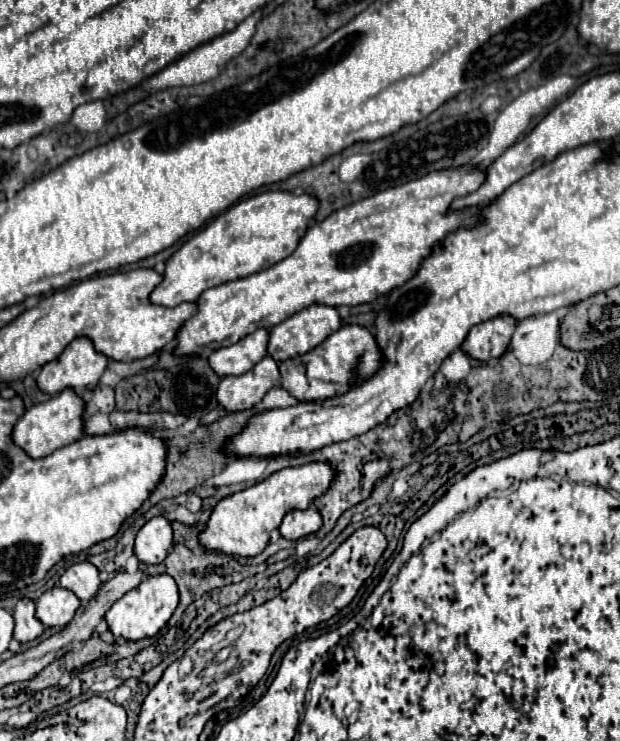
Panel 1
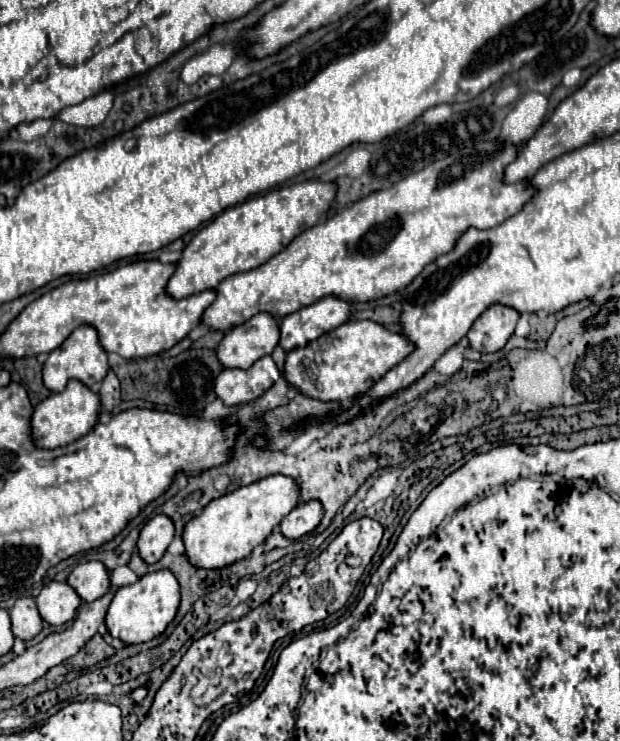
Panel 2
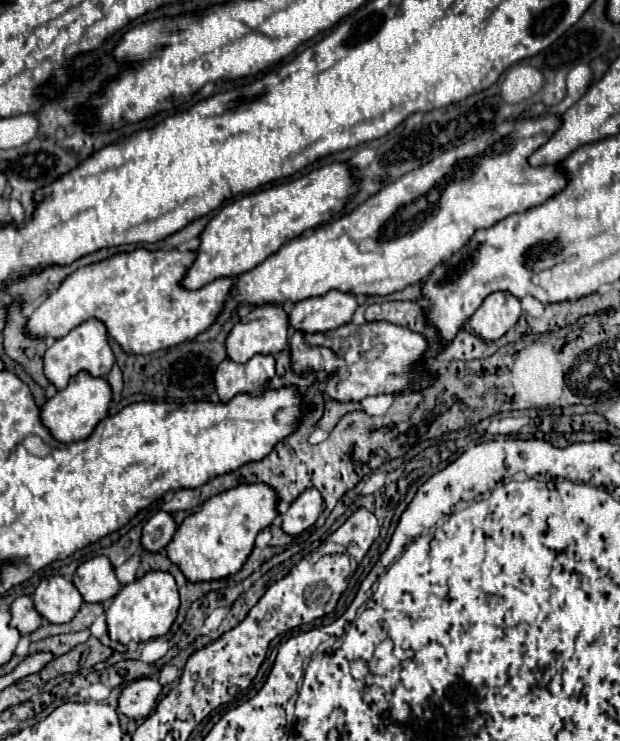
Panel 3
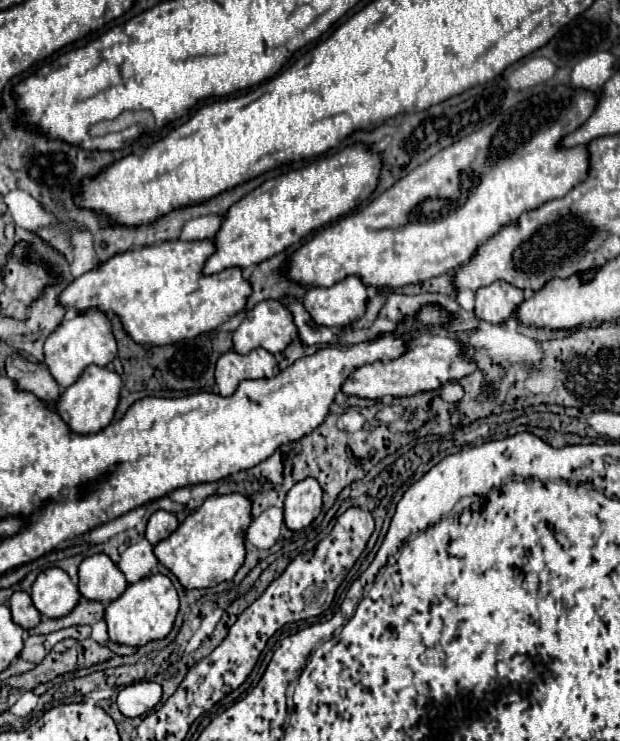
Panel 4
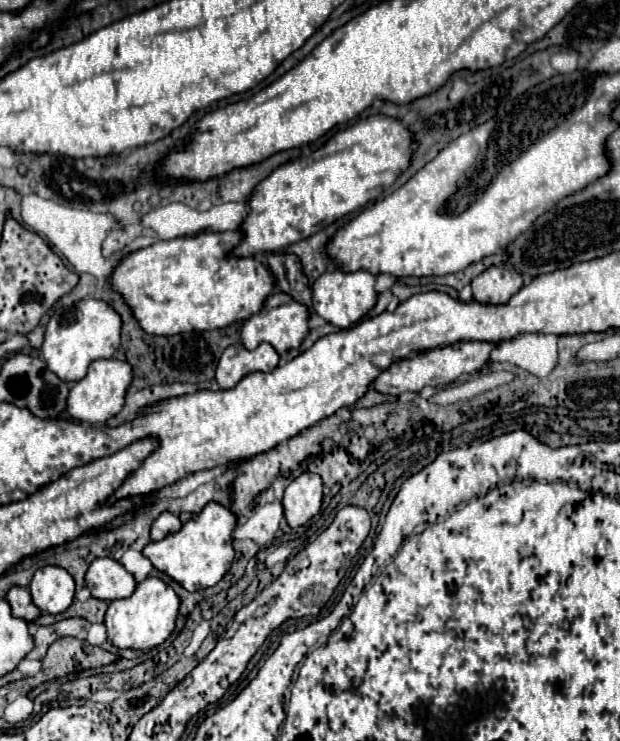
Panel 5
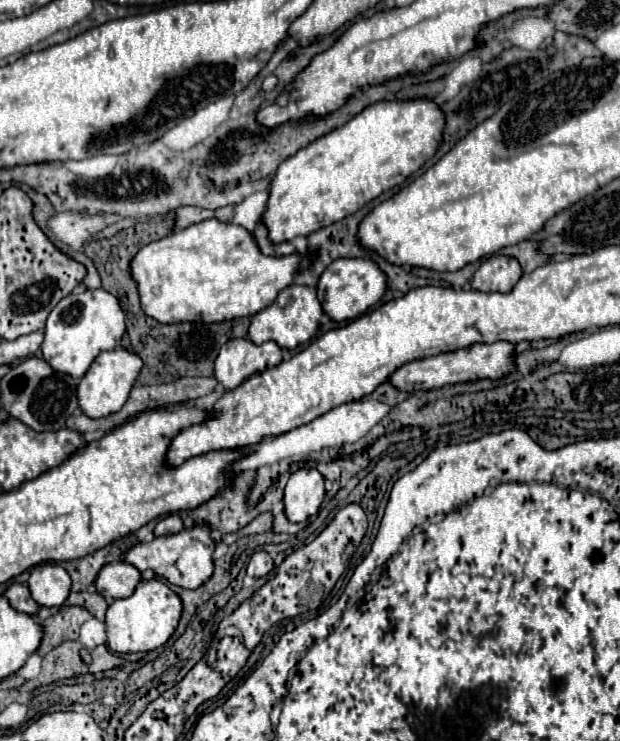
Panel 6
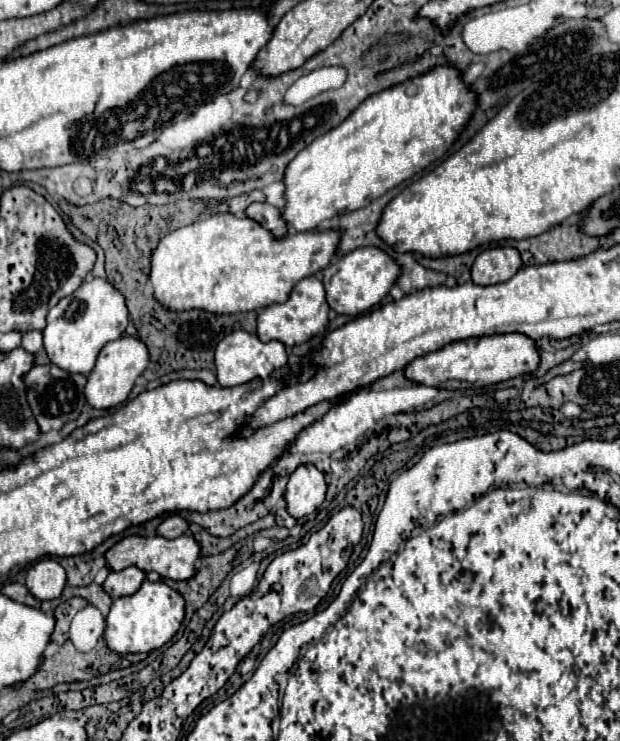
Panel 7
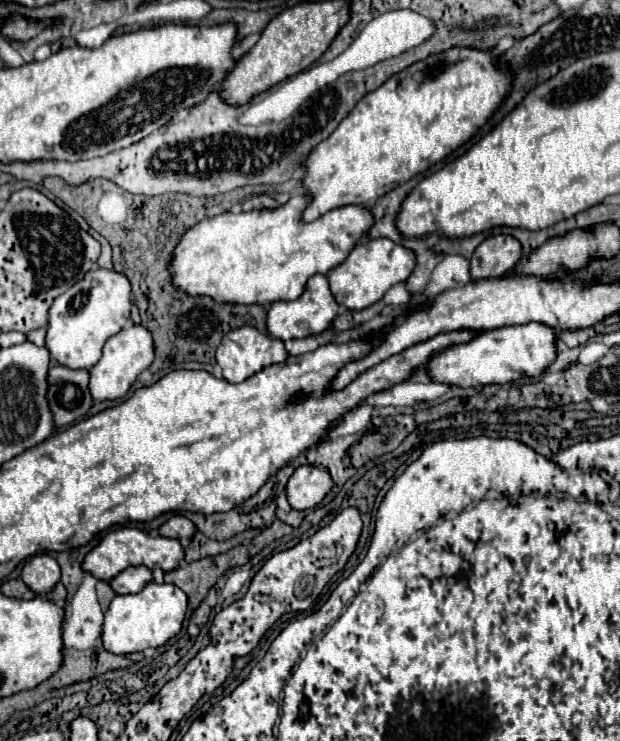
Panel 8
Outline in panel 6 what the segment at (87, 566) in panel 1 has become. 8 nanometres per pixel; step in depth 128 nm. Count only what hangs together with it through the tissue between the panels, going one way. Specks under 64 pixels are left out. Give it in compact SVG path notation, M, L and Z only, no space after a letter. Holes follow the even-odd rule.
M120 562L106 564L98 578L96 578L96 592L102 594L106 600L116 600L116 598L128 598L138 582L142 580L140 570L136 566L116 566Z

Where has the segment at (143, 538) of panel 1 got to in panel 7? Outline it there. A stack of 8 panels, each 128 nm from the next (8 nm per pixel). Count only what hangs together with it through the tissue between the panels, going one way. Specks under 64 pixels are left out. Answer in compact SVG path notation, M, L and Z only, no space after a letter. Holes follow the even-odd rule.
M172 514L168 516L160 526L158 526L158 534L164 536L164 538L178 538L182 536L184 532L188 532L188 522L178 516L178 514Z

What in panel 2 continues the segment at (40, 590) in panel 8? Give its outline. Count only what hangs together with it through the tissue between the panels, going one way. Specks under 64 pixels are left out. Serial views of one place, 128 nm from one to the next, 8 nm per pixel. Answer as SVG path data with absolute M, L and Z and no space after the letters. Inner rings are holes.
M48 582L42 592L36 596L36 606L40 616L52 624L66 624L76 616L78 606L82 604L76 590L66 582Z

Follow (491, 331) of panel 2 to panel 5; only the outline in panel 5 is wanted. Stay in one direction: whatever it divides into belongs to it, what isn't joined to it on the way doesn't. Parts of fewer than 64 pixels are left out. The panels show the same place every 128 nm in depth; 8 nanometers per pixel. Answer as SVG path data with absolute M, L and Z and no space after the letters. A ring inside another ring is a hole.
M490 266L472 280L472 294L478 302L504 304L522 288L522 276L508 266Z

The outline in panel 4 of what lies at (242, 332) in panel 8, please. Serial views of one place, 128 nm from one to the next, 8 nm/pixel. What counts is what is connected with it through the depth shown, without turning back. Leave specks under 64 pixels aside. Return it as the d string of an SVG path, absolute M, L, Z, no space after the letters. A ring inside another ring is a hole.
M256 348L242 356L236 350L222 354L216 362L216 386L222 396L232 396L242 380L272 378L276 374L276 358L264 348Z

